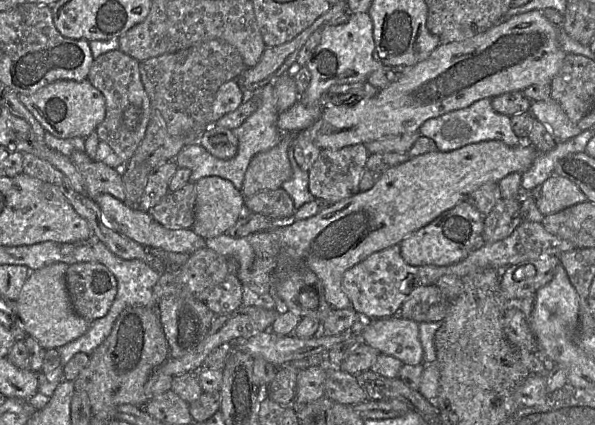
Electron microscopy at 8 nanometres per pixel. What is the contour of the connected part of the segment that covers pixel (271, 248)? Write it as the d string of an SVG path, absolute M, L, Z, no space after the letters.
M488 140L443 152L437 150L422 154L389 168L375 185L367 191L333 203L316 215L304 220L276 222L274 227L252 233L245 237L219 235L206 240L206 247L225 257L233 257L238 262L237 278L258 294L272 292L272 274L278 257L289 256L295 262L303 262L321 281L325 299L333 309L346 309L350 301L342 289L342 277L346 270L361 262L369 255L400 244L411 233L428 225L443 212L453 208L479 186L487 182L499 182L510 173L524 173L538 155L530 143L512 147L500 140Z

